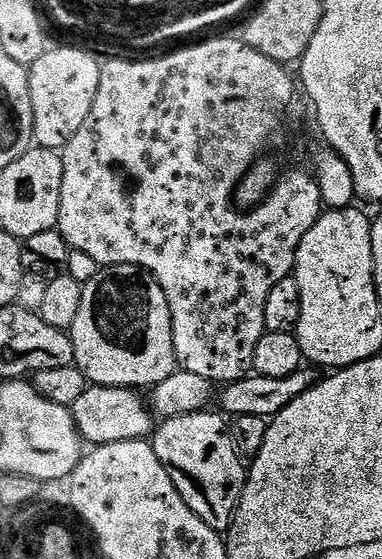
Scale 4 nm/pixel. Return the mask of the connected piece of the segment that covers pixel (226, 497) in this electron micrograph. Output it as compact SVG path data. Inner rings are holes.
M203 410L163 420L155 428L150 442L154 453L158 453L158 461L162 461L166 473L170 473L170 481L174 481L182 501L186 501L210 529L224 533L231 528L244 492L246 463L240 460L237 440L232 431L228 432L225 416L208 414Z

